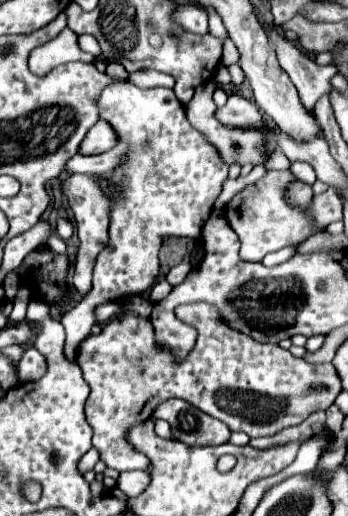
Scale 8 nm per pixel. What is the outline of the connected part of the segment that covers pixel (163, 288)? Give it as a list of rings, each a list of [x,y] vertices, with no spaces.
[[[161,280],[161,282],[157,282],[157,284],[151,288],[149,300],[151,300],[151,302],[159,302],[159,300],[163,300],[171,290],[173,290],[173,286],[171,286],[167,280]]]

